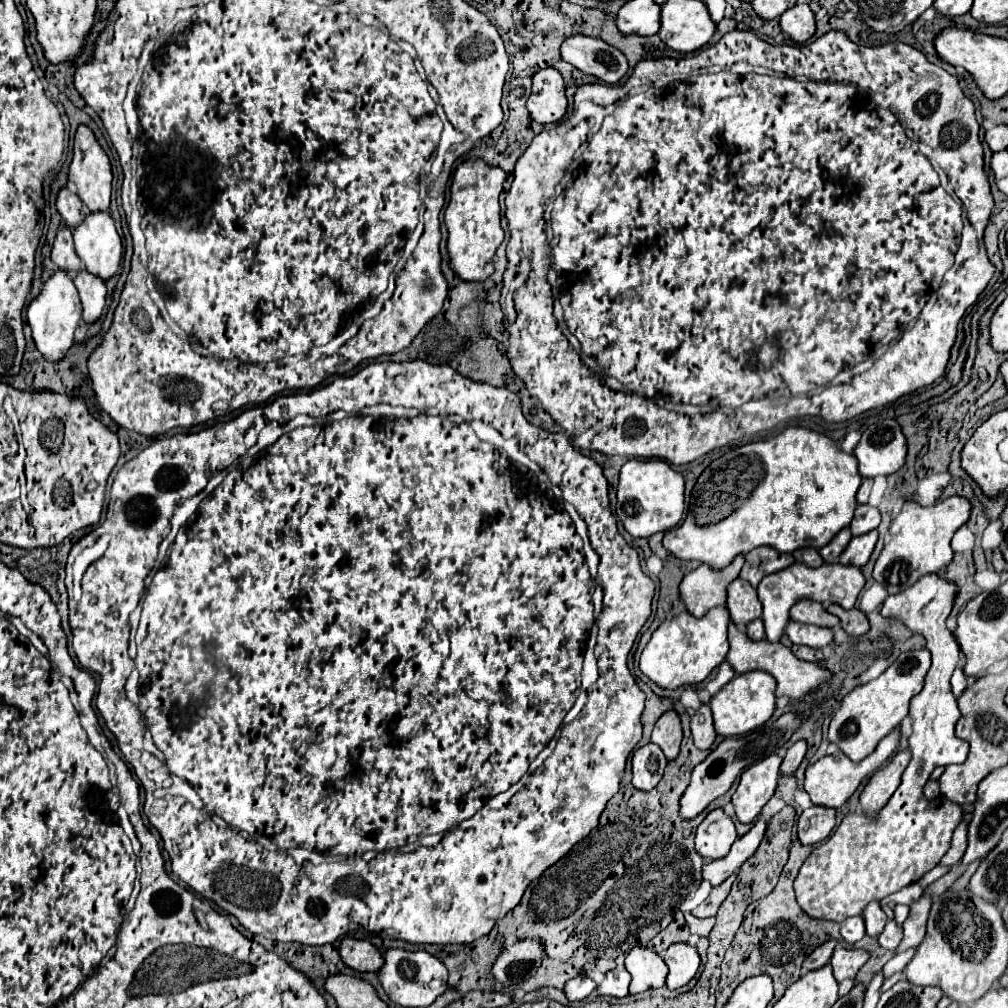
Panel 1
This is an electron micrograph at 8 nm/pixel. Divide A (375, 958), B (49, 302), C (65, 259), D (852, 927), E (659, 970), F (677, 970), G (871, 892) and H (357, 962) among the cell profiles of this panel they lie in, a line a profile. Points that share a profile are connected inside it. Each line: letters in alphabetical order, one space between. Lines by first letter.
A H
B
C
D
E
F
G

